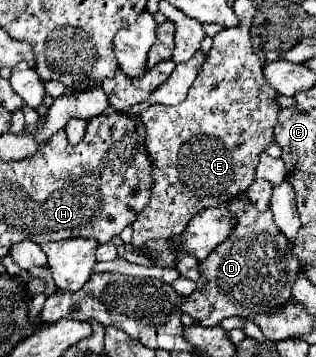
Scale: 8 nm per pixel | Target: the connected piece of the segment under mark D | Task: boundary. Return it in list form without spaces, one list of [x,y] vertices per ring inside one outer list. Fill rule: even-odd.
[[[232,201],[228,205],[234,215],[234,233],[222,241],[200,263],[198,287],[192,295],[184,297],[182,313],[190,315],[202,327],[216,327],[228,317],[250,317],[258,313],[270,313],[270,309],[282,309],[286,301],[292,301],[292,285],[300,275],[300,261],[292,253],[290,241],[278,233],[270,209],[260,211],[250,201]]]

